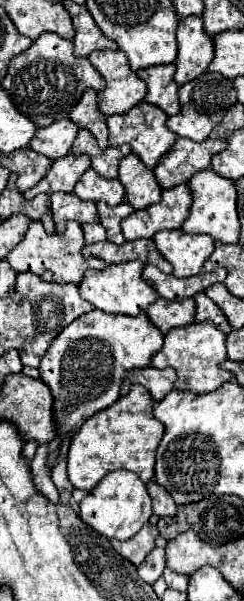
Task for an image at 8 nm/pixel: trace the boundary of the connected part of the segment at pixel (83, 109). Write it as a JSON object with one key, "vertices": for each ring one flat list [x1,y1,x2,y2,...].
{"vertices":[[86,90,86,94,80,98,80,102,70,112,70,118,72,122,78,124,78,128,90,130,94,138,98,140,98,146,102,146,102,150,108,148,106,116,98,108,98,94,94,90]]}

